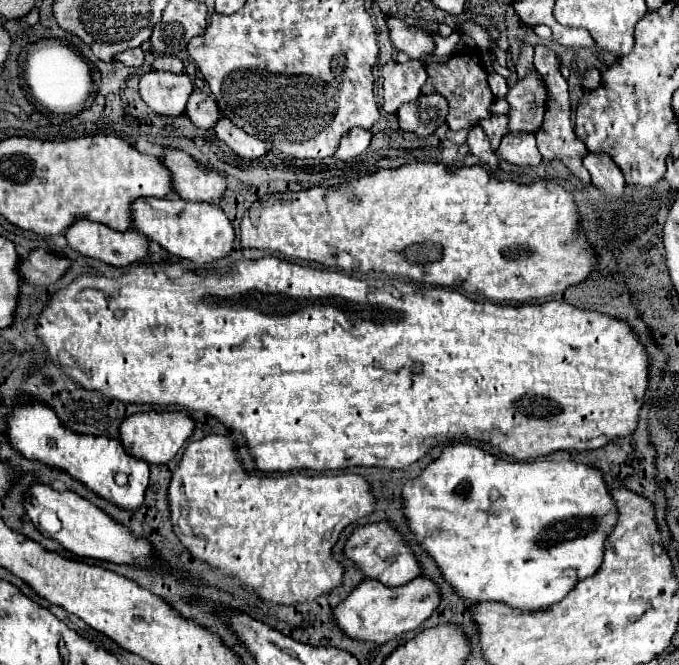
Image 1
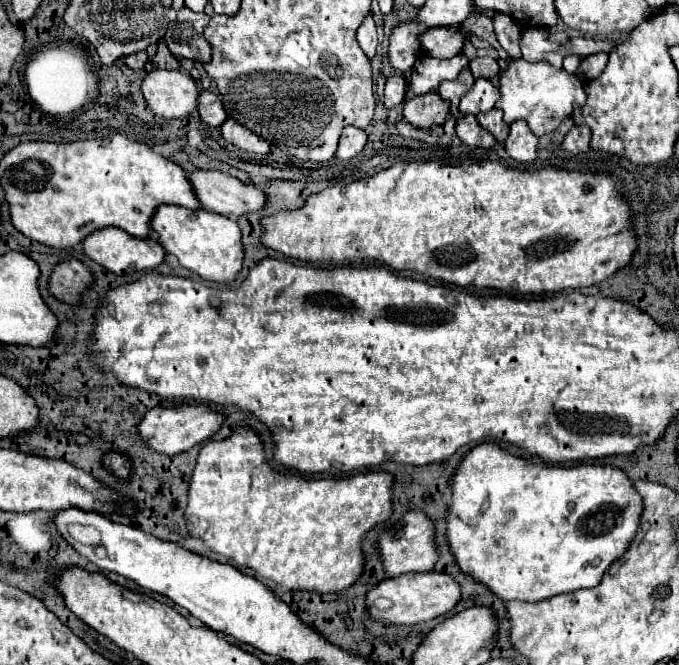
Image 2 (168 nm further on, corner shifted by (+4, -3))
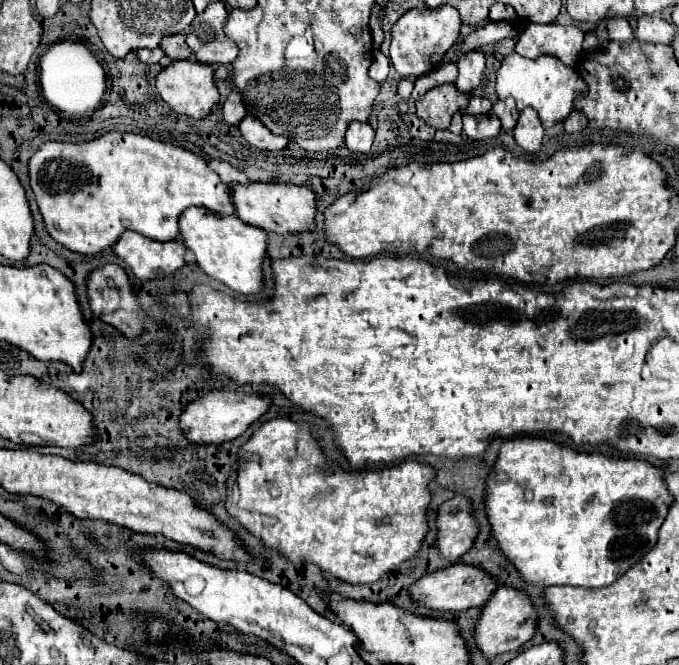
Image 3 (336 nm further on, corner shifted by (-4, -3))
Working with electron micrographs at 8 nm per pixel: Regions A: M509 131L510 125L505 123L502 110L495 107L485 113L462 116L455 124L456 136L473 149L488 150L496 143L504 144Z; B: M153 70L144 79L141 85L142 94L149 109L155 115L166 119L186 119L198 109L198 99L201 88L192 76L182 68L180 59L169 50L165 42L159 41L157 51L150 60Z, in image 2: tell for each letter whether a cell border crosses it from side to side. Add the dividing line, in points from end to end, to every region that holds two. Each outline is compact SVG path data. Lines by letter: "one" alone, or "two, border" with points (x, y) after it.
A: two, border (476, 115), (477, 121), (492, 135), (496, 142)
B: two, border (153, 68), (167, 68), (181, 68)

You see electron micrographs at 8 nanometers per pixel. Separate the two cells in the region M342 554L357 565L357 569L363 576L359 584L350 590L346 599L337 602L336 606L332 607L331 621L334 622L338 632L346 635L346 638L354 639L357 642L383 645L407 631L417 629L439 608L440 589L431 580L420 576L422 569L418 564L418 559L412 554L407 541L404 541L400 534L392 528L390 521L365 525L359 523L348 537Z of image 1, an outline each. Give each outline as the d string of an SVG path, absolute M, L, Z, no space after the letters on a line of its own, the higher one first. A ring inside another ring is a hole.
M388 520L365 525L359 523L348 537L342 554L357 565L363 578L375 579L387 587L406 585L422 572L418 559L412 554L407 541L392 528Z
M422 576L398 587L387 587L375 579L363 578L350 590L346 599L332 607L331 621L346 638L383 645L420 627L439 606L440 589L434 582Z

